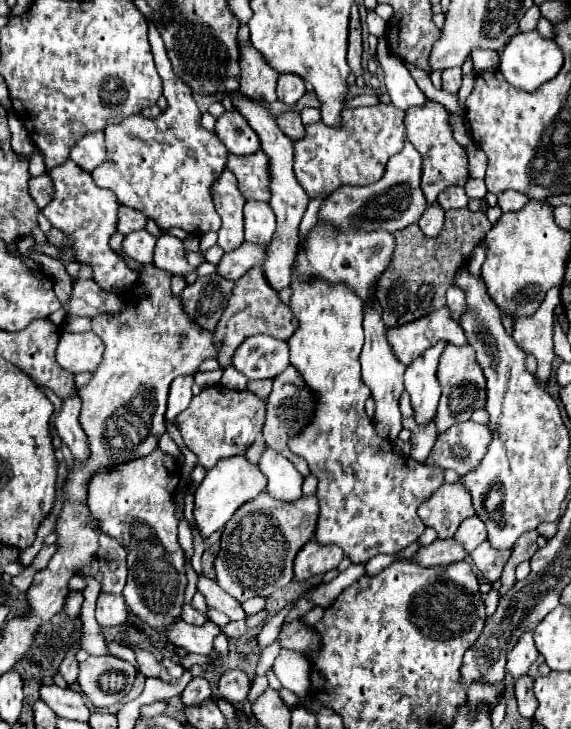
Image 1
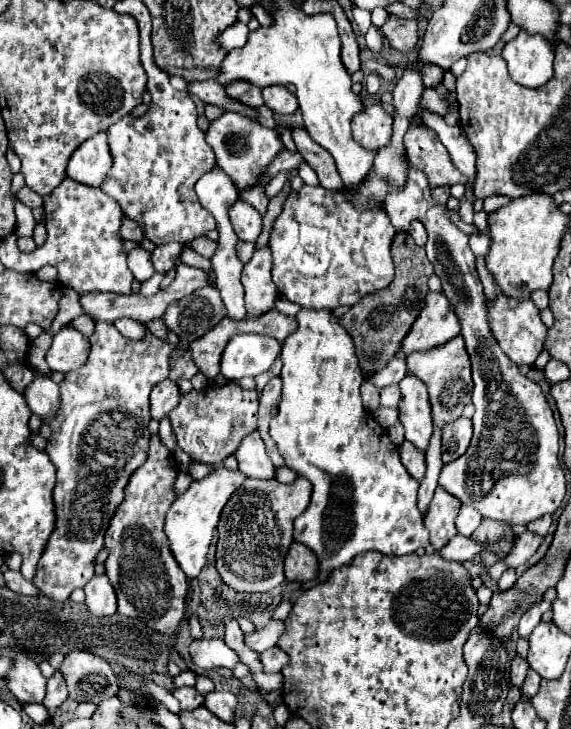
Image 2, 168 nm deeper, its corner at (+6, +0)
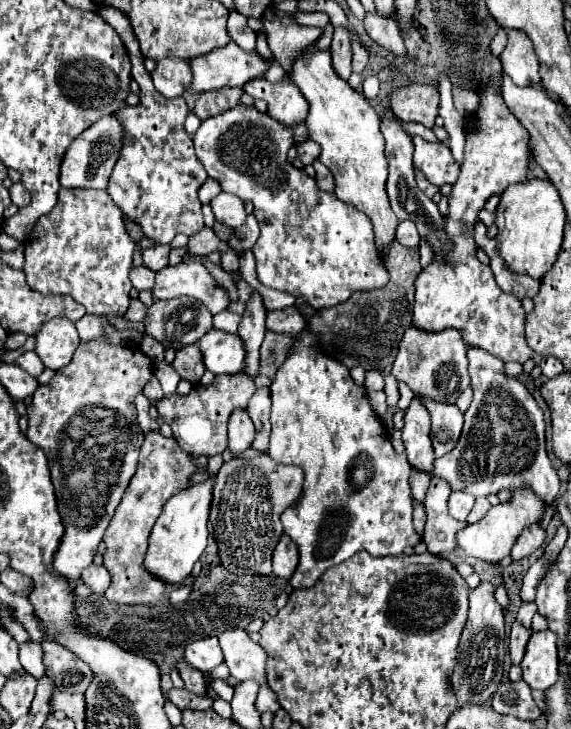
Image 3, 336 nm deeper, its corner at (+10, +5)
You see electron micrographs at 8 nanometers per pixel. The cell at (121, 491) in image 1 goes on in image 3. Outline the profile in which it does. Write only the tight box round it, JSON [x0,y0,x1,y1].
[103,433,197,605]

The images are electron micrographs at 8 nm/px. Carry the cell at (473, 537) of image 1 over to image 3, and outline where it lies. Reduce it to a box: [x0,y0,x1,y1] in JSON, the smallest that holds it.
[449,491,475,521]

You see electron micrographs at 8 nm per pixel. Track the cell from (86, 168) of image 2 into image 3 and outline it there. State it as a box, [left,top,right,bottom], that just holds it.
[59,115,125,189]

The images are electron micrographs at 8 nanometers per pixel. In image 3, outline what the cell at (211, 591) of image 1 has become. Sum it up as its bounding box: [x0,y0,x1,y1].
[219,629,267,683]

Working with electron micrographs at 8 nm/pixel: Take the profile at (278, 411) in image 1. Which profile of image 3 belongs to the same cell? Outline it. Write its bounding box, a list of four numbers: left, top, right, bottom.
[247,387,271,451]

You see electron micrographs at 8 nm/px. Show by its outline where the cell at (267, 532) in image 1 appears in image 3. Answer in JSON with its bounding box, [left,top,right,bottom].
[209,453,303,575]

